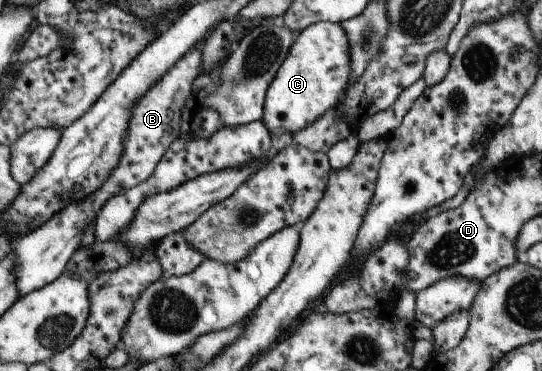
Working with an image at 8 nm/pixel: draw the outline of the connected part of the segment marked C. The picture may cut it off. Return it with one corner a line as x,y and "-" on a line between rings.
316,22
298,32
267,87
262,106
261,122
269,133
295,132
318,119
328,108
337,106
347,88
349,74
348,40
338,23

